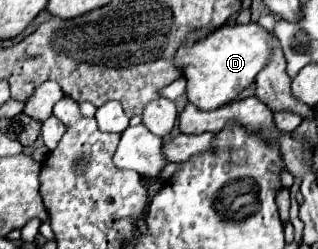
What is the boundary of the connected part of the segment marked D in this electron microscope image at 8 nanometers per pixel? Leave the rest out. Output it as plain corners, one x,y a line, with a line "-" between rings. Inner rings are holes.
250,22
236,26
228,24
222,30
214,30
200,42
188,42
188,46
176,54
176,58
180,58
180,66
184,66
184,76
188,80
188,100
202,110
216,110
234,102
240,92
254,84
258,72
272,58
272,38
274,36
258,22

